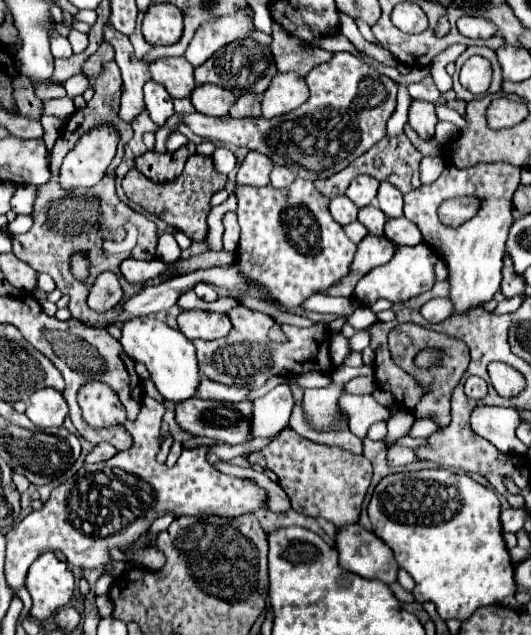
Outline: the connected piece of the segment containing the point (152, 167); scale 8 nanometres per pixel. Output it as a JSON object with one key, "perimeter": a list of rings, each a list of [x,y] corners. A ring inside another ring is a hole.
{"perimeter":[[[189,142],[187,146],[181,146],[175,152],[165,152],[165,154],[145,152],[139,158],[135,158],[135,164],[137,164],[137,170],[143,172],[147,178],[165,182],[165,180],[177,178],[183,172],[183,166],[191,154],[195,154],[195,144]]]}

